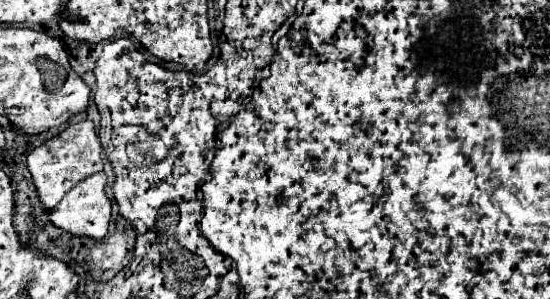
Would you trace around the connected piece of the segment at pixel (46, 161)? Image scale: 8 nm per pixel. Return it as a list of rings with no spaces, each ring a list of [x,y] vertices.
[[[91,120],[71,122],[67,130],[63,130],[53,140],[41,144],[31,152],[29,172],[33,178],[33,184],[37,188],[37,196],[45,210],[53,210],[59,200],[81,180],[85,180],[91,174],[97,174],[103,170],[103,158],[101,158],[101,142],[93,128]]]

